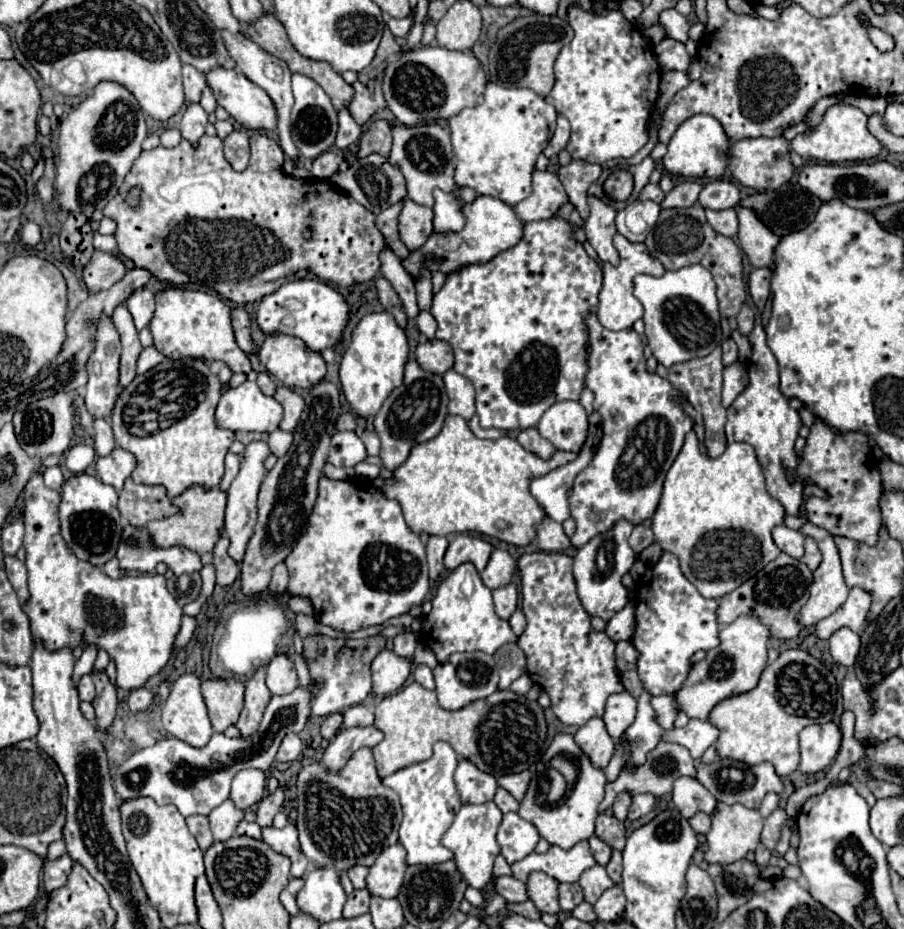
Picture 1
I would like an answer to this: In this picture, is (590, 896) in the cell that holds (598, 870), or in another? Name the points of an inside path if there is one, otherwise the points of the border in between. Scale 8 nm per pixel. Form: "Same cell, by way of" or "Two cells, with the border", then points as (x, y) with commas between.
Same cell, by way of (589, 895)

